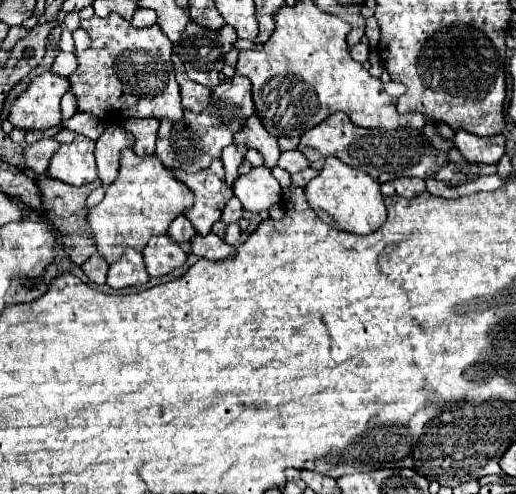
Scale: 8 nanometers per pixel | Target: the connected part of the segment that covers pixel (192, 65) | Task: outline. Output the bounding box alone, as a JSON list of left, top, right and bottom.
[174,22,238,88]

